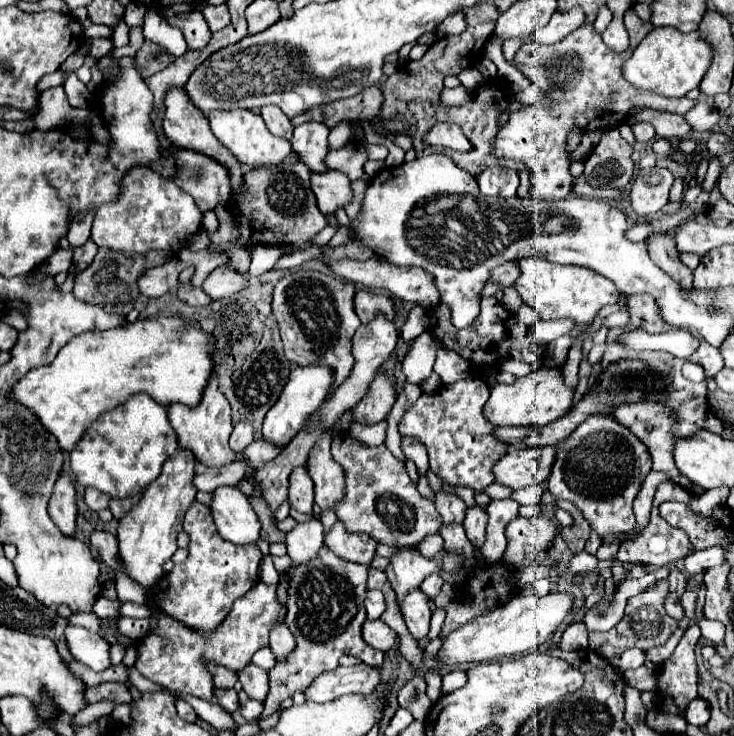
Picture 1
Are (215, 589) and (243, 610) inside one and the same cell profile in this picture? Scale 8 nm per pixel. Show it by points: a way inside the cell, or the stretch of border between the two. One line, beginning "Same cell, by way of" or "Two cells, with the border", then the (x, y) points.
Two cells, with the border (166, 612), (171, 618), (182, 622), (188, 627), (193, 627), (195, 630), (213, 631), (228, 616), (234, 601), (245, 595), (259, 580)

